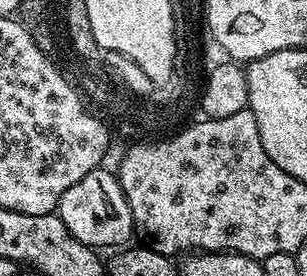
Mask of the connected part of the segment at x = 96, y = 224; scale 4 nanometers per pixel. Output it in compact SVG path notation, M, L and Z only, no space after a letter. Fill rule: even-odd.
M106 167L92 170L80 183L72 183L64 195L60 195L60 203L56 210L58 218L80 239L80 243L90 246L95 251L103 251L109 245L126 247L131 244L130 237L135 236L132 207L128 207L128 199L120 187L117 176Z

